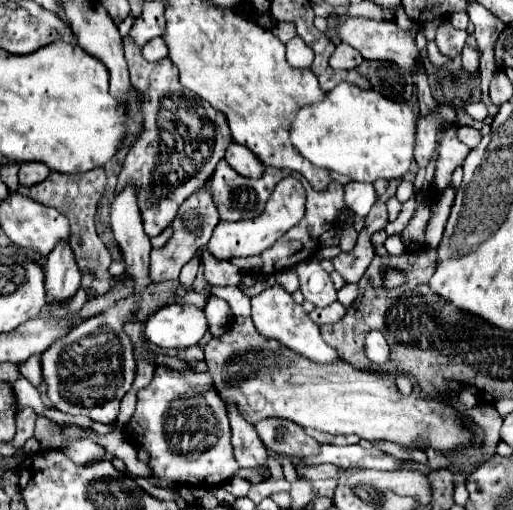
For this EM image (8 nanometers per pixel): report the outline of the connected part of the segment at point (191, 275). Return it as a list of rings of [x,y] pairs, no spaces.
[[[201,247],[201,249],[193,255],[193,259],[191,259],[187,265],[183,265],[183,269],[181,269],[179,281],[181,281],[181,285],[183,285],[185,289],[189,289],[189,287],[191,287],[191,283],[193,283],[193,279],[195,279],[195,273],[197,273],[197,269],[199,269],[201,253],[203,253],[203,251],[205,251],[205,247]]]

